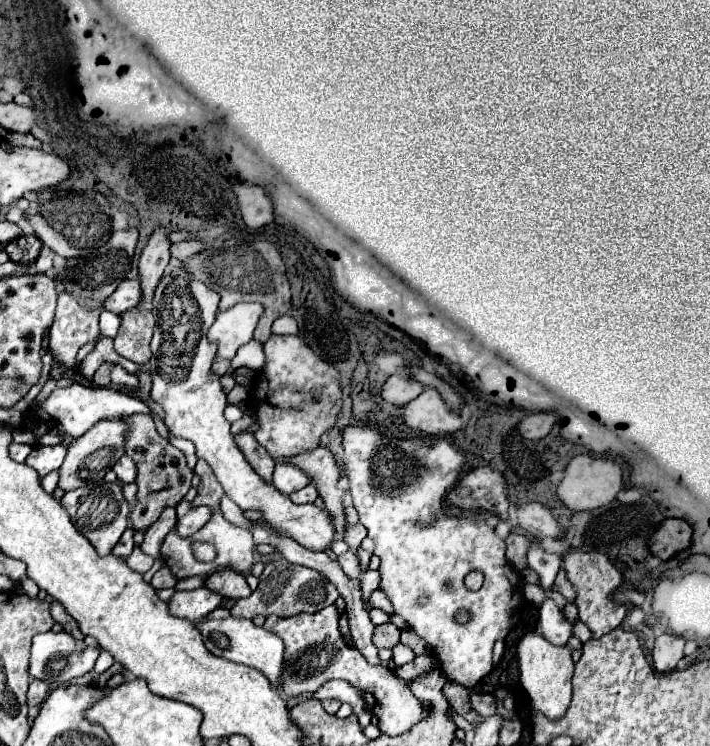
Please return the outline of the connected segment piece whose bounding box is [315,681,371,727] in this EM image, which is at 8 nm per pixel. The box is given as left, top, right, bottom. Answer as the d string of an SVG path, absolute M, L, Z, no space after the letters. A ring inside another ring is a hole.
M329 681L329 683L325 683L317 689L315 697L321 699L321 701L323 699L337 699L341 703L349 703L353 713L357 715L361 727L367 727L369 721L371 721L371 713L365 707L363 695L353 685L349 685L347 681Z

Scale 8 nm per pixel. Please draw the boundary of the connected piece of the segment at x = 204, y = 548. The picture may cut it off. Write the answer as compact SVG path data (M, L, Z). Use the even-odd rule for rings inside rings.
M195 541L191 547L193 547L193 553L199 561L211 561L215 557L215 545L211 545L211 543Z

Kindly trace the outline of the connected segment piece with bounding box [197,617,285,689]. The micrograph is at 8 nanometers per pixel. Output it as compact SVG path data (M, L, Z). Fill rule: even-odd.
M227 617L227 619L203 619L197 623L207 649L233 663L241 663L253 669L259 669L271 683L273 687L281 689L283 683L283 667L285 667L285 645L283 641L269 633L265 627L257 627L249 619L237 619L237 617Z

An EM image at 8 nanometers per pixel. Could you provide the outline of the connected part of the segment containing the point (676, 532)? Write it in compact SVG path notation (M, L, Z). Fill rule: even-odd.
M665 519L665 523L661 523L651 539L651 551L661 559L671 559L691 547L691 535L693 531L687 521Z

